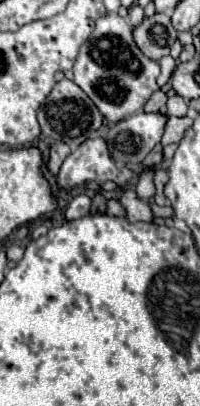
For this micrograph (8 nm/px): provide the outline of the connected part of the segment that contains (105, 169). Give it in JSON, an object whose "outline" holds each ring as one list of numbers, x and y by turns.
{"outline":[[93,138,83,142,75,152,71,152,57,174,57,184,65,190,83,186,85,182,107,182,113,180,119,186,129,182,133,172,127,166,117,166,107,152,103,138]]}

